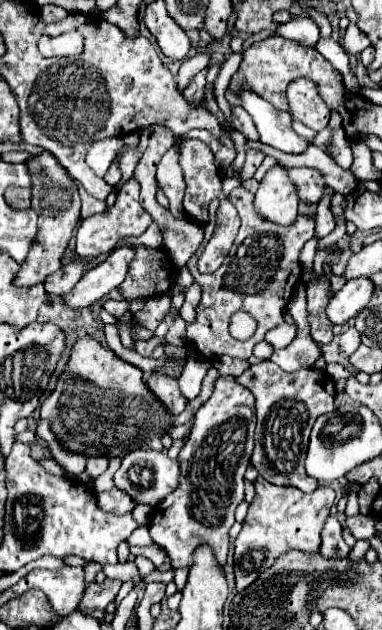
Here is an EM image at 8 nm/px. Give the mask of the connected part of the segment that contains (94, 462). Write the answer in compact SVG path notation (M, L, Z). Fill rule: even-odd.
M90 455L90 457L88 457L86 471L88 471L92 477L102 475L106 469L108 469L108 459L106 459L106 457L102 457L102 455Z

